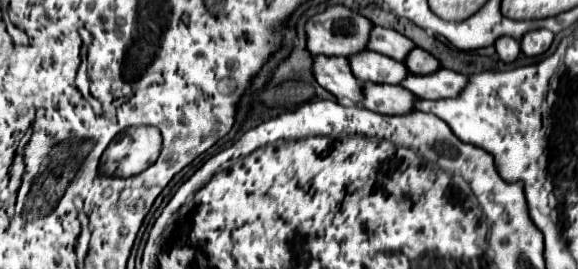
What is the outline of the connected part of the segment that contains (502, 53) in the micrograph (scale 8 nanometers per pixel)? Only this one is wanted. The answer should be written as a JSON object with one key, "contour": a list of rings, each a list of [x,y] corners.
{"contour":[[[501,36],[501,38],[495,42],[495,50],[497,50],[497,54],[499,54],[499,58],[501,58],[503,62],[513,62],[513,60],[519,56],[519,52],[521,52],[519,42],[513,40],[511,36]]]}

